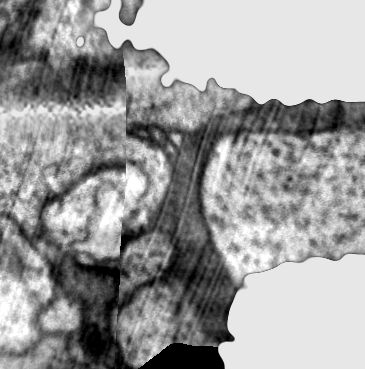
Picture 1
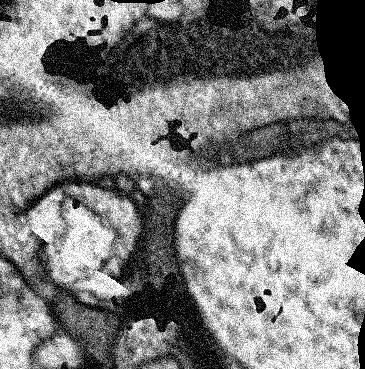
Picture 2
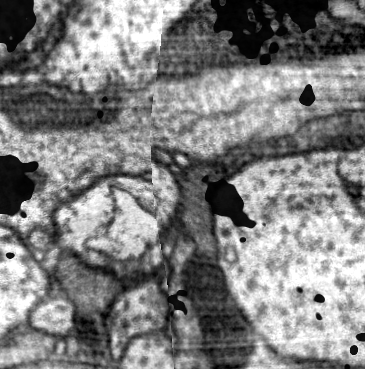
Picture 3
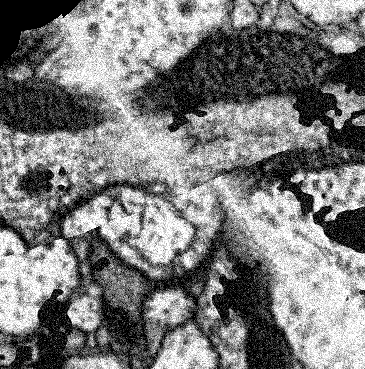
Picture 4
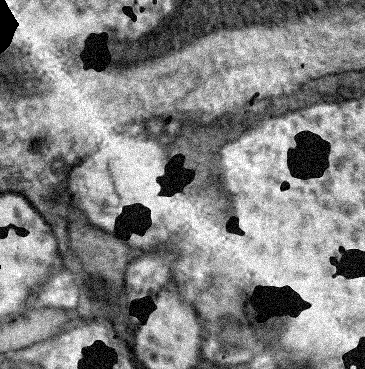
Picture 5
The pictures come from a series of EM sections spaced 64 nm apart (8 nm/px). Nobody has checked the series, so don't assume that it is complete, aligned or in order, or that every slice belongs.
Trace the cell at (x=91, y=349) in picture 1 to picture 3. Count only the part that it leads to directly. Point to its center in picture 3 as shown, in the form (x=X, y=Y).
(x=94, y=293)

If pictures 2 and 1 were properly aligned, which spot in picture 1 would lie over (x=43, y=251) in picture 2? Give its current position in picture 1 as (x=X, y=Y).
(x=46, y=210)

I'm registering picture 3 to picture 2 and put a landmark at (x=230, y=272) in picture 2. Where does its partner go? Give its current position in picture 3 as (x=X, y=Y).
(x=259, y=249)

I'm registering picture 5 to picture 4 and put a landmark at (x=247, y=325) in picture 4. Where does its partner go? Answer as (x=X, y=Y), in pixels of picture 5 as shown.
(x=233, y=282)

